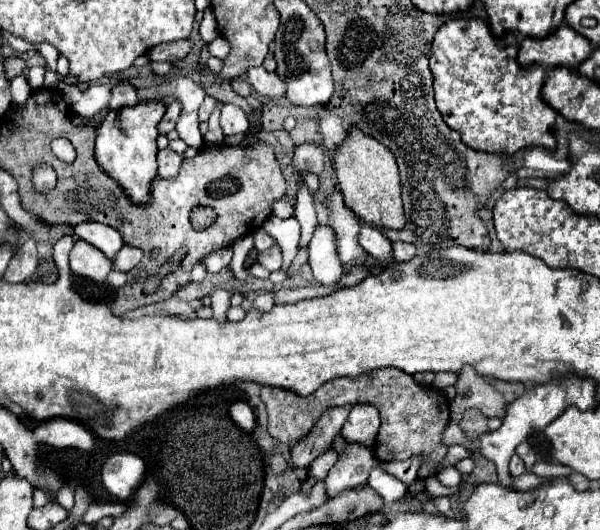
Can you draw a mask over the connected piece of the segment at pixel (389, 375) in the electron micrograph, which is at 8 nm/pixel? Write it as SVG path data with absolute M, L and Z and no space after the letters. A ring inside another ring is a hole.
M397 368L379 370L363 382L361 382L361 376L335 378L325 382L311 396L299 396L285 388L261 386L261 400L265 402L267 414L269 414L269 424L267 424L269 436L289 446L301 440L325 410L333 406L343 406L343 404L369 402L377 406L377 410L381 412L381 428L379 428L377 446L375 446L375 456L381 462L427 456L429 462L419 470L419 478L425 478L429 476L433 466L445 458L445 452L447 452L445 446L441 444L441 434L449 420L449 400L437 388L419 386L409 374ZM439 416L441 416L441 422L439 422Z

